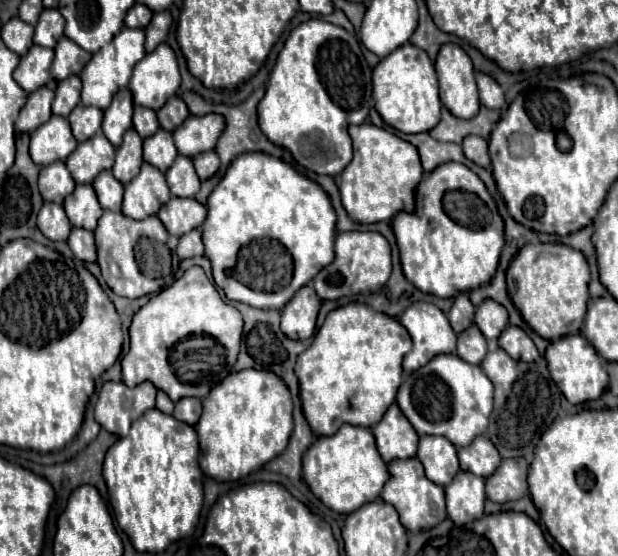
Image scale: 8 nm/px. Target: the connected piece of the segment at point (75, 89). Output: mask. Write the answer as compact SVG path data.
M70 76L62 82L58 82L56 98L52 102L52 114L68 118L68 114L80 102L80 88L82 88L82 82L78 76Z

